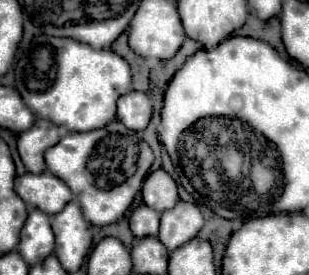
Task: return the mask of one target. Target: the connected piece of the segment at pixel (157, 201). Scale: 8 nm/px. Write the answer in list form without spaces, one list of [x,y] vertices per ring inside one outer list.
[[[157,169],[153,171],[145,183],[143,183],[143,201],[145,205],[149,205],[155,211],[167,211],[173,209],[179,195],[177,195],[177,185],[175,181],[169,177],[167,171]]]

